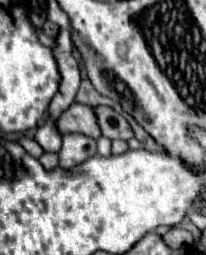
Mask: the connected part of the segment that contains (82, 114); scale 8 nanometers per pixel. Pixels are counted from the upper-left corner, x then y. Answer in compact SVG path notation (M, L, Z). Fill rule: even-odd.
M73 103L67 111L63 111L57 121L57 127L59 133L83 133L93 139L101 137L97 115L93 107L85 103Z

